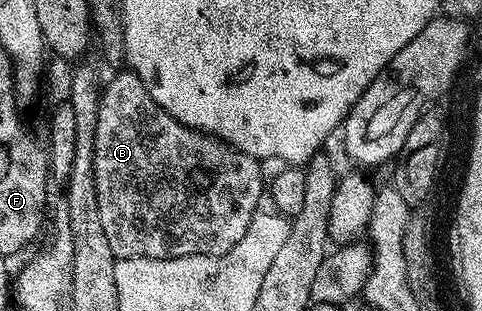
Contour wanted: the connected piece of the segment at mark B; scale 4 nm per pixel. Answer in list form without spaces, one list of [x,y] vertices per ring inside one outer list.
[[[126,75],[105,84],[94,138],[96,201],[115,260],[228,253],[244,237],[249,222],[260,211],[258,202],[264,199],[264,178],[259,160],[235,151],[223,139],[185,127],[152,101],[152,93],[144,89],[137,75]]]

